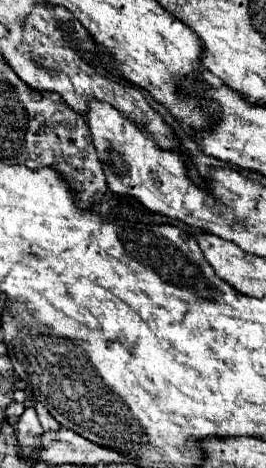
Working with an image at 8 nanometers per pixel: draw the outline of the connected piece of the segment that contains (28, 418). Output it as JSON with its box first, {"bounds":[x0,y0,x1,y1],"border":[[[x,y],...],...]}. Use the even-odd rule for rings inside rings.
{"bounds":[17,407,43,451],"border":[[[33,407],[25,409],[25,413],[17,419],[17,439],[19,439],[21,447],[25,451],[33,451],[33,447],[39,445],[37,439],[41,435],[41,431],[43,431],[43,427],[41,427],[41,423],[37,419],[35,409]]]}

